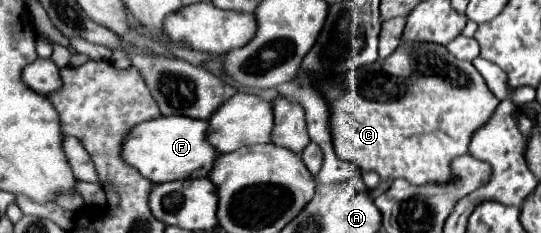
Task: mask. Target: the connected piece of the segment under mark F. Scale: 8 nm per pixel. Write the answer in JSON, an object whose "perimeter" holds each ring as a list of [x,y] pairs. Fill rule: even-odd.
{"perimeter":[[[160,116],[132,128],[124,142],[124,160],[154,184],[204,178],[210,174],[220,152],[208,144],[208,120],[188,120],[186,116]]]}

